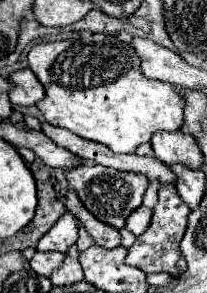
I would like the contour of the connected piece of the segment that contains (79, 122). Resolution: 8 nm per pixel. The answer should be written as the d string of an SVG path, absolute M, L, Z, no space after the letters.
M84 33L78 39L40 43L28 53L28 65L46 89L44 99L38 101L36 107L54 127L68 129L88 141L108 145L114 153L134 153L138 145L150 141L152 133L178 131L184 123L184 99L180 95L180 87L144 77L138 61L138 55L128 43L102 33Z

